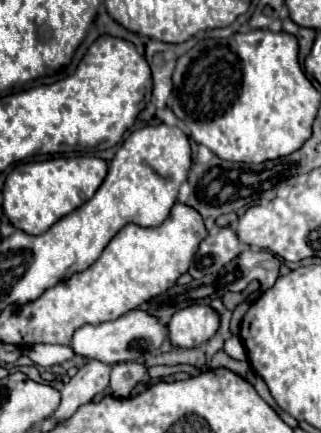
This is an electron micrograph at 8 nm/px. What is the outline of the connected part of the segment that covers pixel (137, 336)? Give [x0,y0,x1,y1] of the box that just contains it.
[70,310,166,366]

